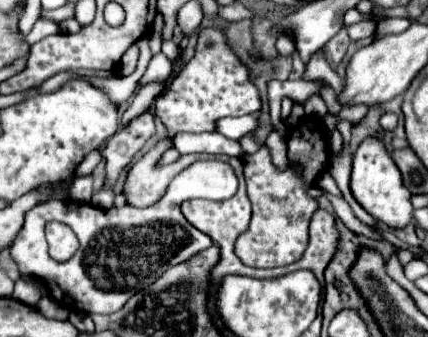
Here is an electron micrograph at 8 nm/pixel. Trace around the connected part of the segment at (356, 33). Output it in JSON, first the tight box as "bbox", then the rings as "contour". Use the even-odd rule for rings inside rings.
{"bbox":[347,21,376,41],"contour":[[[360,21],[347,28],[349,38],[352,41],[357,41],[362,38],[371,37],[376,29],[376,23],[374,21]]]}

